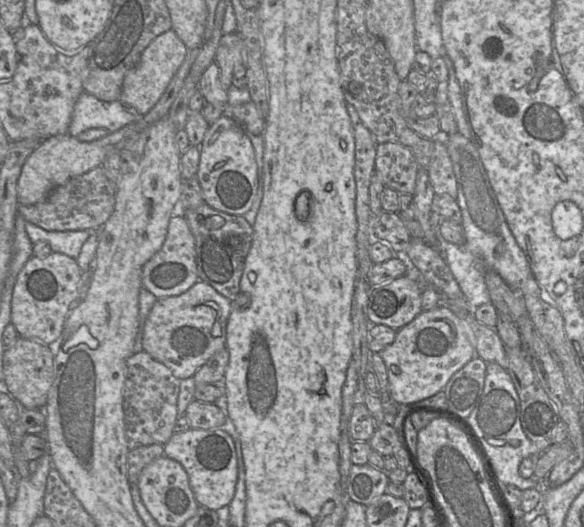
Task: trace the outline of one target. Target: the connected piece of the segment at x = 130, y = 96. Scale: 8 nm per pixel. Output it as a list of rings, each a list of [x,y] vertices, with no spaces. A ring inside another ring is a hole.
[[[170,29],[156,38],[142,52],[138,62],[125,75],[119,101],[125,108],[134,109],[145,116],[160,100],[170,81],[182,65],[188,49]]]

